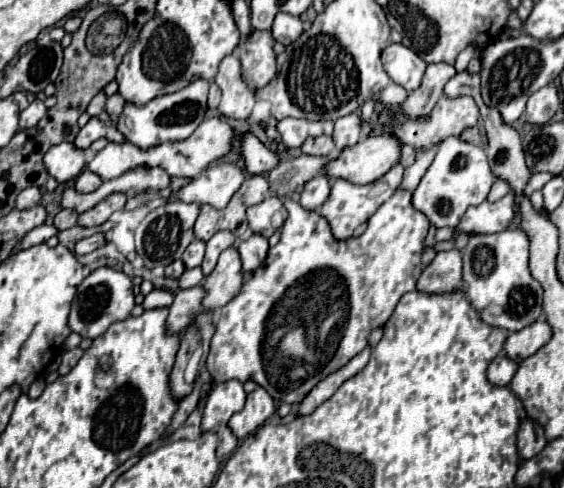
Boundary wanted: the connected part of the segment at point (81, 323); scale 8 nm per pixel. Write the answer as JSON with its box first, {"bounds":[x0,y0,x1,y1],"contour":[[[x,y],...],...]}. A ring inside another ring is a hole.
{"bounds":[68,268,134,338],"contour":[[[98,268],[94,270],[80,286],[78,294],[72,302],[72,312],[68,326],[72,332],[78,332],[82,338],[98,338],[102,336],[110,324],[118,320],[126,320],[134,308],[134,292],[132,280],[114,268]]]}

